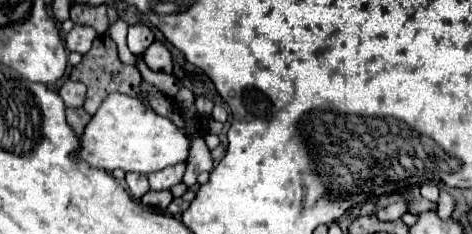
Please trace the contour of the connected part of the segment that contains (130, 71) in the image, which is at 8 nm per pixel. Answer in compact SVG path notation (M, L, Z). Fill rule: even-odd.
M97 36L97 40L93 42L93 48L83 56L83 62L71 72L71 78L73 80L79 80L87 86L87 98L85 98L85 104L83 108L93 116L97 112L97 108L101 106L101 100L107 98L107 94L113 94L113 92L121 92L121 94L127 94L127 96L139 96L141 94L141 74L135 66L129 66L129 64L123 64L117 60L117 46L113 44L113 40L105 38L105 36Z

